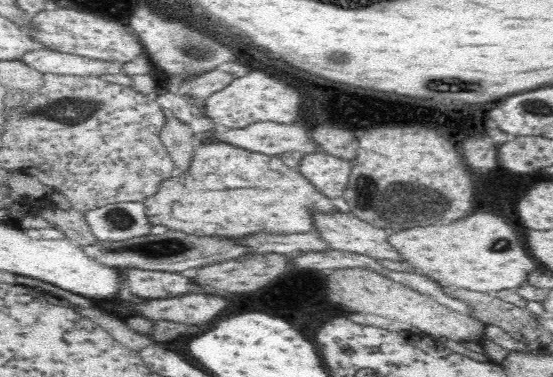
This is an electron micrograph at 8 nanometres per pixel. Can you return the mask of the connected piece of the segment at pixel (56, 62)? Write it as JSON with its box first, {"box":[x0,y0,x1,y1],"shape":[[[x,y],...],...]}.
{"box":[22,50,112,77],"shape":[[[30,50],[30,52],[26,52],[24,56],[22,56],[22,62],[24,64],[28,64],[31,68],[36,68],[36,71],[39,71],[40,73],[51,73],[51,74],[60,74],[60,75],[90,75],[93,77],[103,77],[104,75],[110,75],[110,74],[104,74],[105,68],[111,68],[111,66],[104,66],[104,64],[111,64],[112,62],[104,62],[102,60],[93,60],[88,58],[80,58],[80,56],[70,56],[70,54],[60,54],[60,52],[54,52],[54,50]]]}

